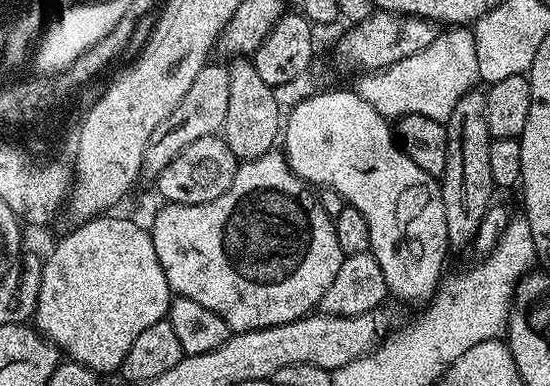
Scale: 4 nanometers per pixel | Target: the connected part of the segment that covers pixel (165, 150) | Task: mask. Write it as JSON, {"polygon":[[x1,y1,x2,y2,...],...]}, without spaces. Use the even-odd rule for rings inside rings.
{"polygon":[[209,63,202,71,198,71,198,79,190,83,190,91,186,91,182,103,178,103,178,107,174,107,174,111,170,111,170,115,166,115,158,127,154,127,154,135,150,135,150,143,146,143,142,170,145,178,155,179,164,170,166,163,170,163,170,159,174,159,174,155,178,155,187,145,194,143,194,139,221,132,229,104,229,82,230,75,223,64]]}

